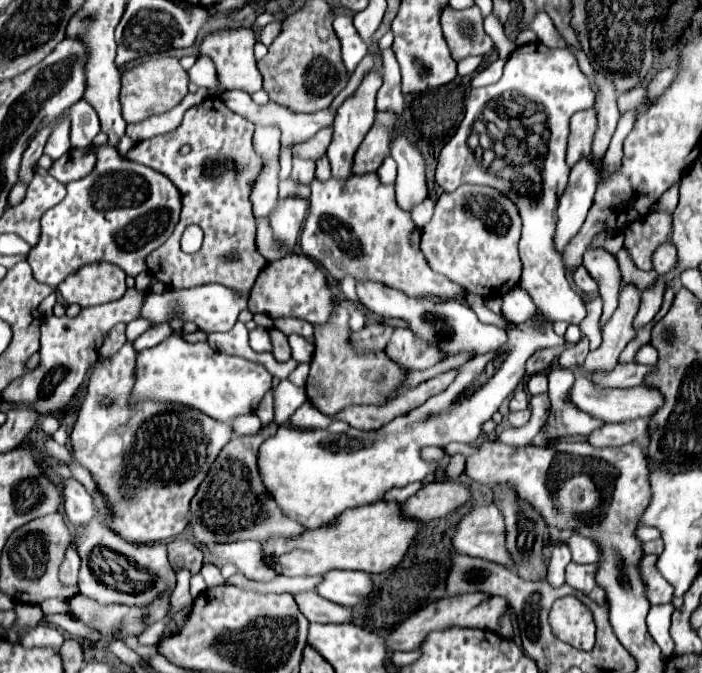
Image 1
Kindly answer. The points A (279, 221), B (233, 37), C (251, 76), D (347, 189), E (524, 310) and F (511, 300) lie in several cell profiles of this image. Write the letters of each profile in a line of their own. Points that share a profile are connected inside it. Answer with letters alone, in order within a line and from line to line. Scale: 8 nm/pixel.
A
B C
D
E F

